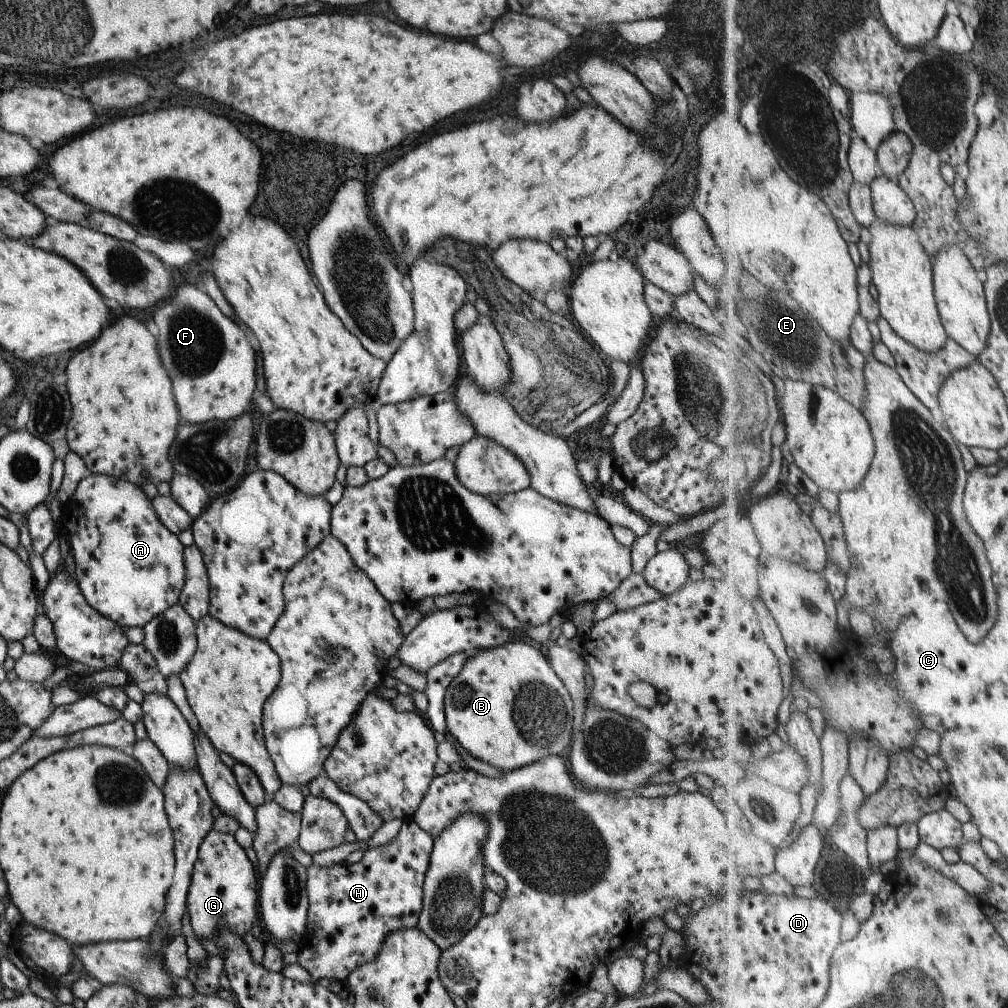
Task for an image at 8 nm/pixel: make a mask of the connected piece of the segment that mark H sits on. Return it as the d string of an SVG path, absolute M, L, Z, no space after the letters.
M411 818L402 821L397 835L390 841L383 845L367 847L359 862L338 863L332 868L311 864L306 868L307 916L304 932L295 952L295 962L301 965L313 980L345 980L352 970L374 960L389 933L416 926L422 907L422 882L429 864L432 839Z

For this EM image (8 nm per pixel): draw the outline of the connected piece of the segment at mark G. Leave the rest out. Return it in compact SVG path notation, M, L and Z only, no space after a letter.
M213 828L208 830L199 845L186 894L189 922L197 940L202 937L212 940L212 936L221 929L243 936L252 924L259 921L258 885L255 866L247 859L233 835Z

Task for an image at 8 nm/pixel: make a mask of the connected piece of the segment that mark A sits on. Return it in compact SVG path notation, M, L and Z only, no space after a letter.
M87 473L79 483L60 518L69 530L69 549L73 554L74 577L87 604L101 616L119 626L142 628L154 616L178 601L184 583L183 545L156 517L140 487L107 475Z

